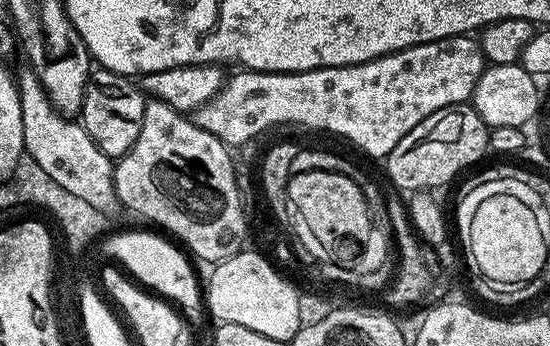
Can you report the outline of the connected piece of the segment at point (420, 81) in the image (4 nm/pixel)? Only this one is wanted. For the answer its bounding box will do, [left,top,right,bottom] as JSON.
[192,35,488,158]

